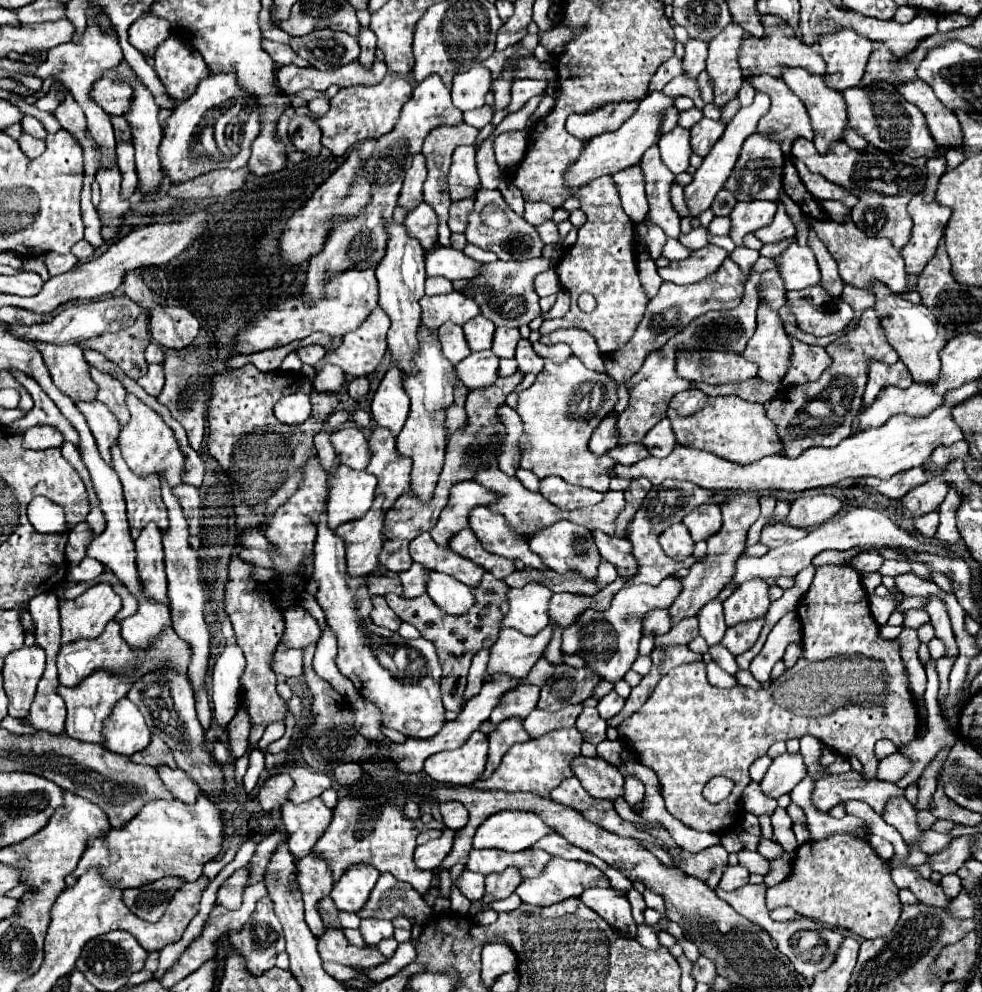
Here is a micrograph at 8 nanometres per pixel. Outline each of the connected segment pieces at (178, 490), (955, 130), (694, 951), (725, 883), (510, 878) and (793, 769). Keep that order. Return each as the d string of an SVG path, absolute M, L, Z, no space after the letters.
M177 485L173 489L173 495L177 495L177 499L181 503L181 509L183 509L185 517L187 517L187 523L189 523L191 533L195 533L195 529L199 529L197 523L201 519L201 513L199 513L201 511L199 491L195 487L191 487L191 485Z
M915 79L911 83L899 85L897 91L909 103L921 109L937 147L951 147L951 149L961 147L961 127L957 117L937 99L937 95L931 91L927 83Z
M677 939L677 945L681 945L681 949L683 949L683 953L685 953L685 957L689 959L689 961L697 961L697 957L699 957L699 949L697 949L697 945L695 943L691 943L689 939Z
M729 865L723 873L719 887L725 889L725 891L735 891L735 889L747 885L747 883L749 883L749 871L741 865Z
M509 867L503 873L491 873L491 875L487 875L485 877L485 899L475 903L471 909L479 907L479 905L493 903L497 899L509 897L517 889L519 883L521 883L521 875L519 875L519 869L515 869L515 867Z
M783 753L781 757L773 759L773 765L769 767L769 771L765 773L765 777L759 781L761 791L771 797L777 799L785 793L791 793L793 787L805 777L805 763L801 755L789 755Z

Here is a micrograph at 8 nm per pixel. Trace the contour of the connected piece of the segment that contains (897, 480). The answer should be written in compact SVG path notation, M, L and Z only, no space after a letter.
M913 467L913 469L909 469L909 471L903 471L903 473L887 479L887 481L875 479L875 477L867 477L867 479L865 479L865 483L867 483L869 487L873 487L875 491L883 493L883 495L889 497L889 499L901 499L901 497L905 497L913 487L919 487L921 483L927 483L927 481L929 481L929 475L927 475L921 467Z

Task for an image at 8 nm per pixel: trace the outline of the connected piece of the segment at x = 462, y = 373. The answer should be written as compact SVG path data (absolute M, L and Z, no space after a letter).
M479 351L457 363L455 371L469 389L483 389L497 379L497 367L499 357L493 351Z

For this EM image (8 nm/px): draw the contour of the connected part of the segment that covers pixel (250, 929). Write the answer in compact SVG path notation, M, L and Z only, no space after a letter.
M263 897L257 903L249 921L241 927L241 931L231 933L229 941L245 959L251 975L263 975L275 967L277 955L285 951L285 939L269 897Z

